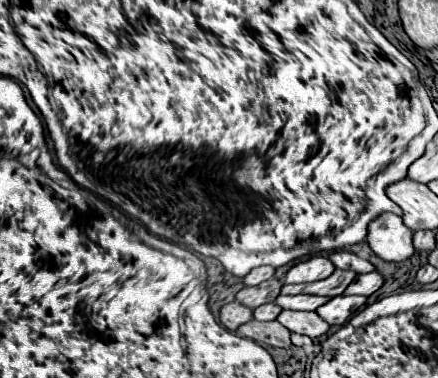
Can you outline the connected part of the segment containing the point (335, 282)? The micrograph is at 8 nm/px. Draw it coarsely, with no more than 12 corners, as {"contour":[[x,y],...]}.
{"contour":[[335,270],[309,284],[285,284],[281,294],[339,296],[355,280]]}

